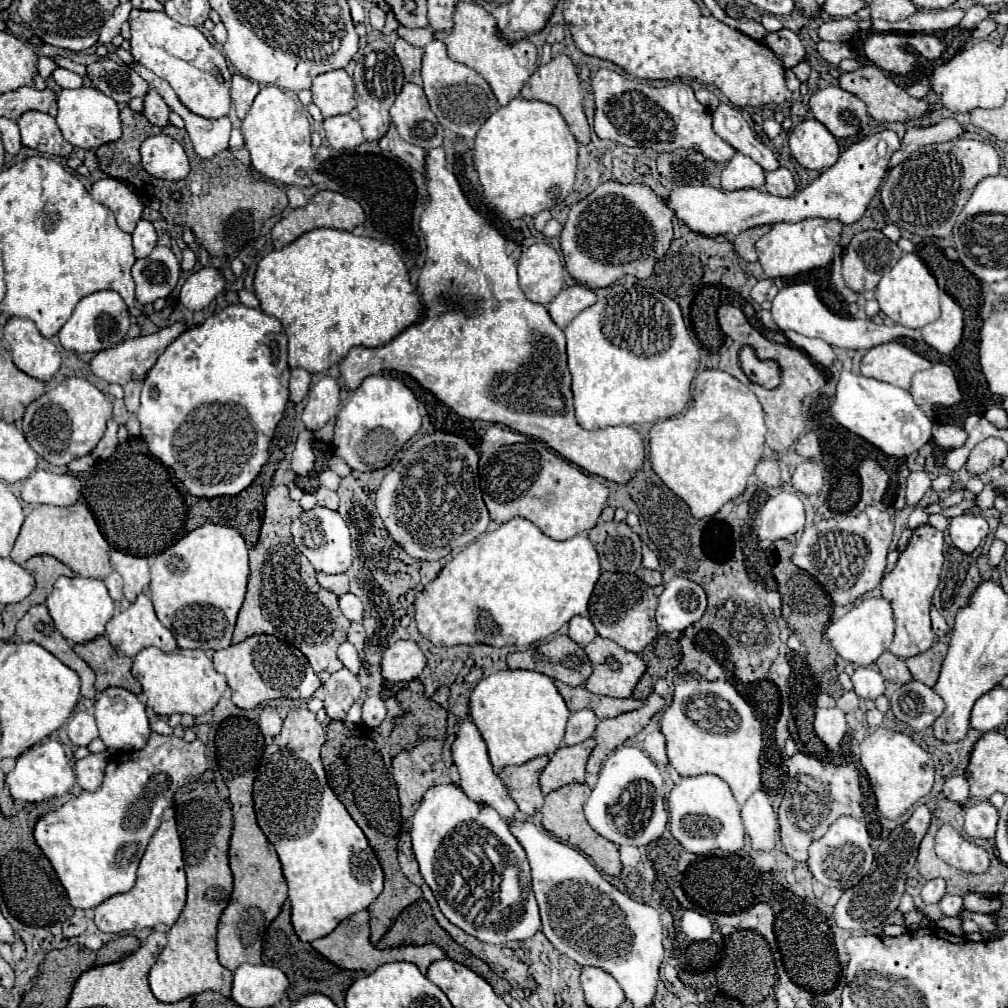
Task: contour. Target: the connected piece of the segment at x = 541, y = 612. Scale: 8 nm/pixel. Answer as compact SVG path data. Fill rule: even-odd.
M517 516L467 544L447 562L437 578L415 596L417 630L435 646L529 646L555 634L573 616L587 614L587 604L599 574L597 552L585 534L557 542L545 536L533 522ZM483 612L489 612L493 628L481 624L479 618Z

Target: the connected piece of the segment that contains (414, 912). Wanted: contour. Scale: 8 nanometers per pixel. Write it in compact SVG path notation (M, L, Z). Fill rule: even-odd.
M417 900L415 904L411 904L411 906L407 906L401 914L399 914L399 918L395 920L395 924L391 926L391 930L379 940L379 948L393 948L393 946L409 946L409 944L437 944L449 958L453 958L455 962L461 962L463 966L469 966L473 972L477 972L477 974L481 974L491 986L493 986L493 990L497 990L497 994L505 994L505 992L509 992L511 990L511 986L509 986L509 982L507 980L503 980L503 978L499 978L483 960L479 960L479 958L473 958L471 956L471 952L469 950L465 950L463 946L459 946L439 924L437 924L437 920L433 918L433 912L431 912L431 906L429 906L429 902L427 900Z

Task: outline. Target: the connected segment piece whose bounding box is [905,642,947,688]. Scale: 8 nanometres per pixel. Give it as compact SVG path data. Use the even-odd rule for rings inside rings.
M935 642L927 652L921 652L917 656L907 658L905 664L907 664L907 668L909 668L909 672L913 674L915 680L933 688L937 678L939 678L945 654L947 654L947 644L945 642Z

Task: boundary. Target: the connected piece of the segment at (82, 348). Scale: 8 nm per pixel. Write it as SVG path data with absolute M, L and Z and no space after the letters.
M99 290L93 292L89 296L85 296L73 316L65 322L65 326L59 330L59 342L65 350L77 352L77 354L85 354L85 352L99 352L99 350L107 350L117 346L127 330L129 330L129 310L123 302L123 298L115 292L115 290Z

